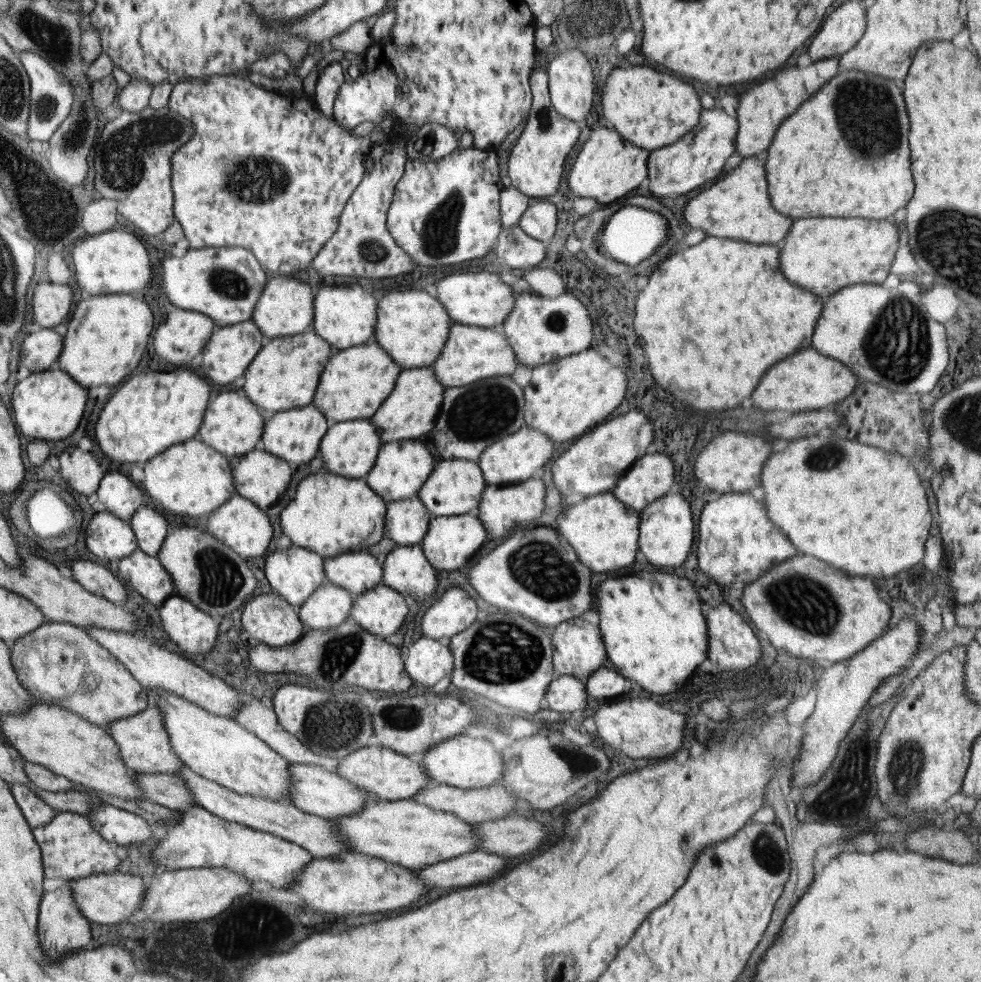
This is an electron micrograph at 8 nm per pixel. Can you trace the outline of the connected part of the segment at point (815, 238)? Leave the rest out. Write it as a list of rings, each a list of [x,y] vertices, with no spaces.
[[[816,217],[795,220],[779,246],[779,267],[793,284],[804,286],[812,294],[829,296],[848,285],[881,284],[889,274],[898,250],[901,227],[886,219]]]

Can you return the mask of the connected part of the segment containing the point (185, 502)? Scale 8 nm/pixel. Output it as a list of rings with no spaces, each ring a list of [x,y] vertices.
[[[198,438],[172,445],[164,454],[158,453],[143,466],[145,472],[142,486],[146,494],[150,495],[153,506],[163,512],[172,514],[184,514],[184,516],[210,515],[213,510],[220,508],[226,501],[232,500],[237,495],[237,489],[233,478],[233,470],[226,456],[221,451],[214,450]]]

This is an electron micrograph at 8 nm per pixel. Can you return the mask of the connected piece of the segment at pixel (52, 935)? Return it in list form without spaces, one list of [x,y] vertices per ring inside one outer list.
[[[69,884],[60,888],[46,892],[42,897],[40,927],[41,945],[47,957],[51,961],[57,961],[62,955],[69,952],[79,951],[90,942],[90,919],[86,918],[78,908],[74,892]]]

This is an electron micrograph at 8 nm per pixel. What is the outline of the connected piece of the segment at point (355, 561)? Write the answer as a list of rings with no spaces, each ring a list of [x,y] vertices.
[[[352,551],[324,559],[326,581],[344,588],[356,597],[382,582],[383,568],[368,552]]]

